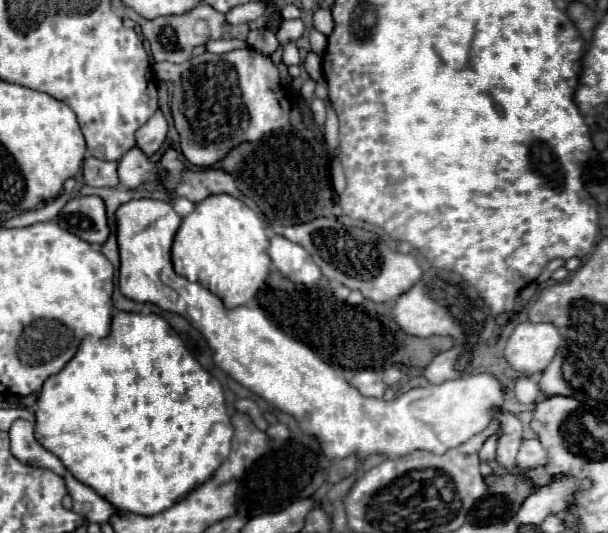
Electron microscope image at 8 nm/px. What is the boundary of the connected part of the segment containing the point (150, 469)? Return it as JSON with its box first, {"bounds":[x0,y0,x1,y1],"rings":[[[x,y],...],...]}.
{"bounds":[35,313,233,515],"rings":[[[117,313],[113,317],[113,333],[109,333],[105,339],[95,339],[95,337],[85,337],[83,343],[79,345],[75,357],[59,371],[57,375],[49,377],[39,393],[37,401],[37,429],[35,429],[37,441],[57,455],[63,465],[85,485],[89,485],[93,491],[97,491],[103,499],[113,503],[121,511],[137,513],[137,515],[157,515],[165,509],[169,509],[177,499],[185,497],[189,491],[195,487],[203,485],[211,475],[217,471],[217,467],[227,459],[229,449],[231,449],[231,437],[233,437],[233,427],[231,419],[225,407],[225,397],[223,397],[223,387],[211,373],[207,373],[197,359],[189,353],[189,349],[183,345],[179,335],[171,329],[171,325],[163,317],[149,313]]]}

